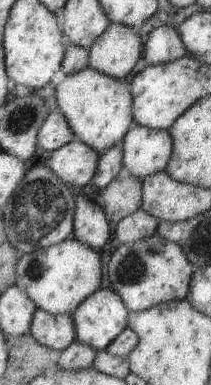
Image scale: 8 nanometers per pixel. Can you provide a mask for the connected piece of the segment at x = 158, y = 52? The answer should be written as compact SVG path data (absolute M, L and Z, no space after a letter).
M160 26L149 32L142 57L148 65L164 64L188 54L176 28Z

